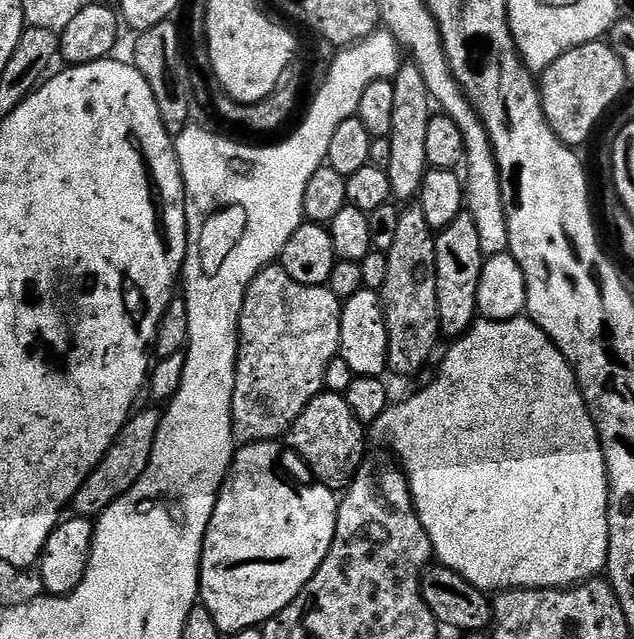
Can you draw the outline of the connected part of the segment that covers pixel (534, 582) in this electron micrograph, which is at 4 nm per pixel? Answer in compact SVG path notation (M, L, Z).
M520 316L510 318L504 322L493 322L490 320L476 320L471 323L470 330L462 334L460 338L454 339L450 343L447 355L443 358L443 363L439 366L439 375L428 384L424 390L416 392L412 398L407 398L404 402L388 405L387 410L375 422L370 423L369 434L372 439L384 442L393 453L399 457L399 462L403 465L403 474L407 477L407 486L411 489L411 502L413 513L419 517L425 532L431 541L431 549L434 557L442 565L457 572L466 582L473 584L477 589L484 592L502 592L504 590L558 590L569 586L577 586L580 582L594 579L604 573L607 565L607 549L609 548L609 520L607 519L607 465L603 455L603 445L599 443L599 433L595 427L595 422L591 418L591 411L587 409L587 401L583 399L583 392L579 388L579 382L575 378L575 371L565 360L565 356L551 342L551 337L546 334L536 322L530 317Z

